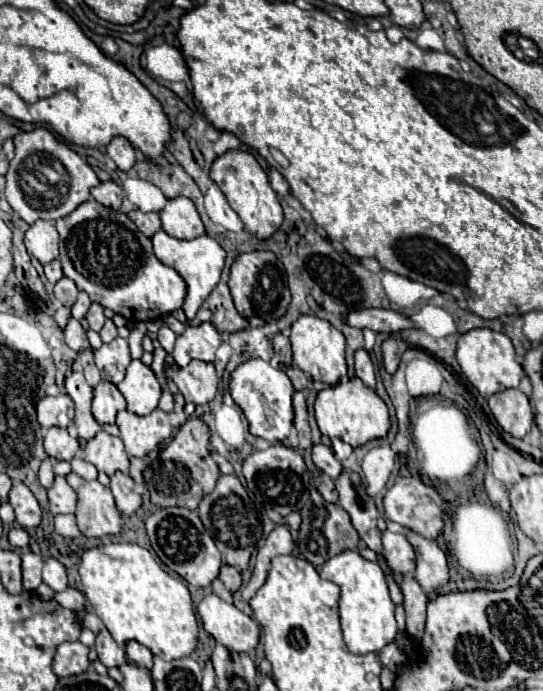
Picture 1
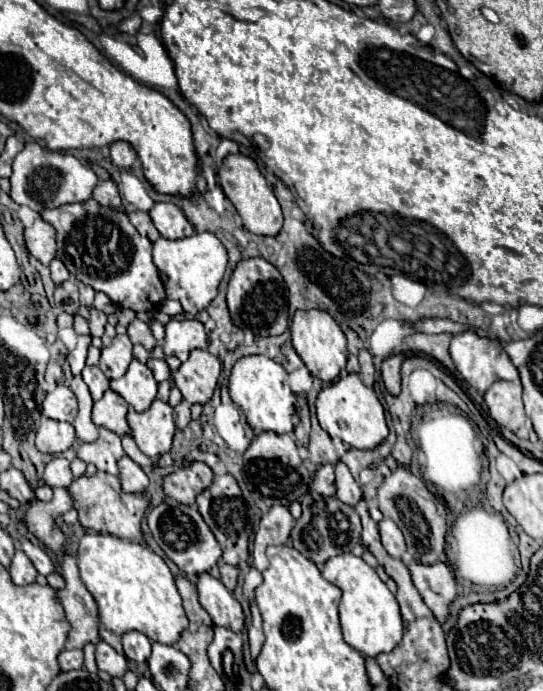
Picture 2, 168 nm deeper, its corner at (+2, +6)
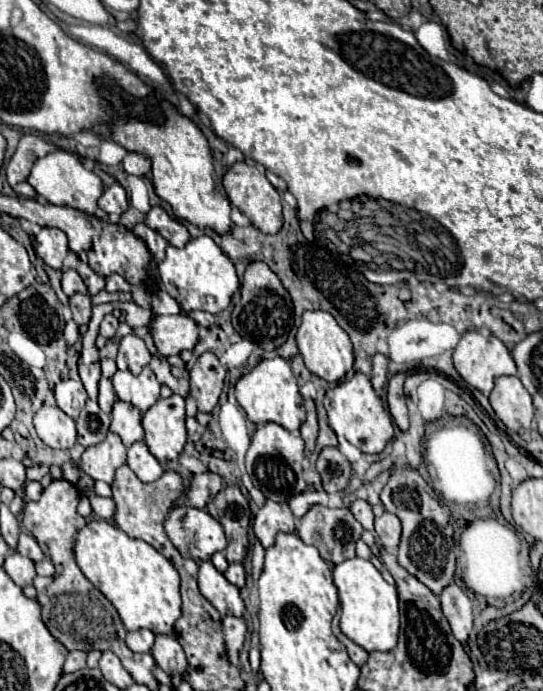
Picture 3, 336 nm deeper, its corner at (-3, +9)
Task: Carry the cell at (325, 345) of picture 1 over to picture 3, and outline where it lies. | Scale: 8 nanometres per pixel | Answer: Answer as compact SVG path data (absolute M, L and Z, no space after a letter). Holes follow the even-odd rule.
M306 311L302 315L302 325L296 333L296 343L308 371L324 381L340 381L352 369L354 355L350 339L346 337L346 331L326 311Z

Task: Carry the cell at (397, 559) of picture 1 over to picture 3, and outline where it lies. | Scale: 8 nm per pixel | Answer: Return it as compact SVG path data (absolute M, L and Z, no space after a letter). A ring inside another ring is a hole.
M386 511L382 517L374 519L374 527L376 527L380 543L390 553L394 553L396 547L398 547L398 543L400 543L400 519L396 515L392 515L392 513Z

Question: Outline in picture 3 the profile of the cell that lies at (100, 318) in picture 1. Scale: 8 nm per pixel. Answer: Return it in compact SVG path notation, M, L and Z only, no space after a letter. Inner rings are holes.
M106 315L100 323L100 335L110 339L110 337L114 337L116 331L118 331L118 319L114 315Z

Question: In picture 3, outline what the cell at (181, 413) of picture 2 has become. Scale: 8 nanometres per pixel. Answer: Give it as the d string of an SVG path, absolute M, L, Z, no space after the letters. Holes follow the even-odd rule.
M188 417L188 419L186 419L186 427L188 427L188 439L190 439L192 443L200 441L200 437L202 437L202 433L204 433L204 427L200 427L200 423L198 423L194 417Z

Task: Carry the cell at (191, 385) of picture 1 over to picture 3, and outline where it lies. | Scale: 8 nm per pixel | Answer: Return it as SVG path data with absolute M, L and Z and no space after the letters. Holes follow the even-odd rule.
M202 353L190 369L190 391L198 403L198 411L212 413L224 387L226 369L222 369L214 353Z

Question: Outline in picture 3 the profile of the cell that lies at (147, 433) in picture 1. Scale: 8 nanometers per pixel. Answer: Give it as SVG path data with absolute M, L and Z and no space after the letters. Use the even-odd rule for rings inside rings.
M180 395L158 399L142 417L146 445L158 461L176 461L186 445L186 403Z

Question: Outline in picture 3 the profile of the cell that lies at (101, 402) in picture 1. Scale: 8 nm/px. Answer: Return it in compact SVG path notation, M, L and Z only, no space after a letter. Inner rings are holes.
M116 401L112 409L112 425L110 431L120 435L126 447L144 439L142 429L142 413L134 409L134 405L126 405L124 401Z

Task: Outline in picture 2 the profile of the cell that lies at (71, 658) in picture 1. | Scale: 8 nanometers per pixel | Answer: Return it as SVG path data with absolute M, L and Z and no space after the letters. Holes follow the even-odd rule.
M63 650L59 654L59 666L63 672L83 668L83 650Z

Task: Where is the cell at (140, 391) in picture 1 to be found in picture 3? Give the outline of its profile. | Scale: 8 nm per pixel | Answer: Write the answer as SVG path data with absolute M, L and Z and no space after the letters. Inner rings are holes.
M150 367L142 369L140 375L132 375L130 371L116 371L112 377L112 385L116 385L116 395L120 401L132 403L142 413L148 411L160 397L160 383Z

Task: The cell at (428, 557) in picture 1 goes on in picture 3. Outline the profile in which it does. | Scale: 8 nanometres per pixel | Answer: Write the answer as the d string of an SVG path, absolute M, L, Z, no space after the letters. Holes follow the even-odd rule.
M454 583L448 585L442 595L440 595L440 603L442 603L442 611L444 617L448 619L454 637L466 645L470 631L472 631L472 623L474 623L474 613L472 613L472 603L466 597L466 593Z

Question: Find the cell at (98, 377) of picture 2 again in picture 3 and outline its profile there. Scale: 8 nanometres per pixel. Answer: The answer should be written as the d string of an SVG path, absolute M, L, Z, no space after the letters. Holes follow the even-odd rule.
M100 379L100 395L98 395L98 405L100 405L100 409L110 415L114 401L116 401L116 393L114 393L112 381L110 381L110 379Z

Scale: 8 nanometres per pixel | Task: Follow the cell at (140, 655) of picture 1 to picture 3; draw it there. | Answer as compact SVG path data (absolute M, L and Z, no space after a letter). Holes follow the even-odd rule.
M136 629L136 631L128 631L126 637L126 645L136 651L136 653L148 653L154 645L154 633L150 629Z

